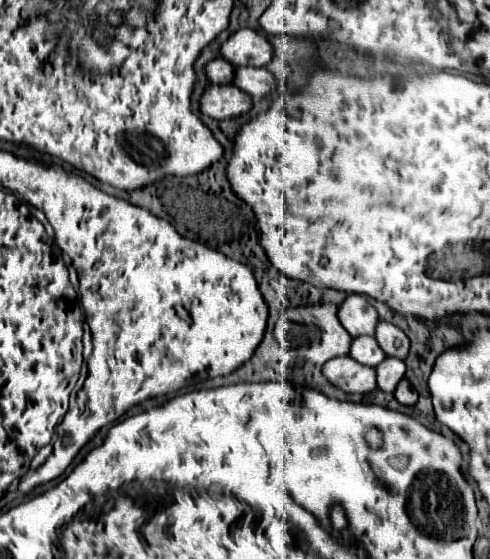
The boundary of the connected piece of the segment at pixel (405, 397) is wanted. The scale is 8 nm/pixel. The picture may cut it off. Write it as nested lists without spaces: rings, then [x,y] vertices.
[[[402,379],[394,391],[394,397],[402,403],[402,405],[414,405],[418,401],[418,393],[414,391],[414,387],[410,385],[408,379]]]

